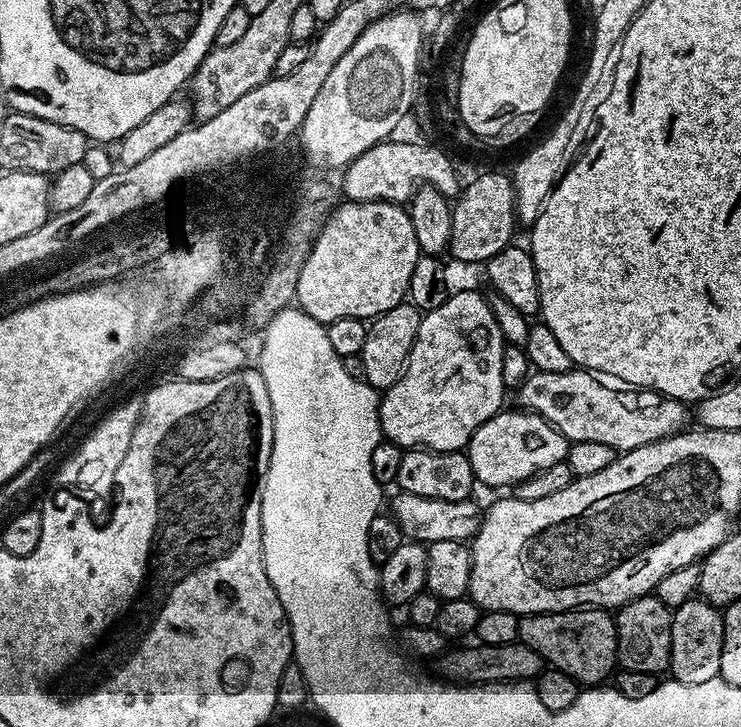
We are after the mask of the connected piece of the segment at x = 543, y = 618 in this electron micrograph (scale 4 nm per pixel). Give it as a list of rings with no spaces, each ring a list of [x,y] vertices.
[[[577,608],[570,612],[538,612],[531,616],[519,617],[519,643],[530,646],[540,655],[541,661],[562,670],[576,679],[581,686],[600,686],[613,675],[617,667],[616,622],[607,611],[598,608]]]

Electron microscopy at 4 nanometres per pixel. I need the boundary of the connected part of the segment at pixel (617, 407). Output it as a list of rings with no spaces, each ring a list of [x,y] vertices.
[[[587,370],[533,371],[521,382],[518,395],[521,409],[541,416],[572,444],[602,442],[620,454],[675,436],[685,427],[684,419],[690,416],[689,409],[688,412],[684,409],[687,408],[685,401],[663,396],[660,392],[653,392],[651,388],[617,386]]]

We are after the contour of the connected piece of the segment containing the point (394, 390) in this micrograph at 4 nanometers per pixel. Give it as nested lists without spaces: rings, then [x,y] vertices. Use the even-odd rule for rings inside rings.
[[[456,292],[449,295],[438,310],[430,310],[420,317],[418,334],[408,355],[404,372],[381,395],[380,430],[383,439],[405,450],[430,452],[459,452],[467,449],[470,438],[497,412],[501,411],[506,395],[502,382],[502,354],[506,347],[499,324],[491,312],[487,299],[476,292]]]

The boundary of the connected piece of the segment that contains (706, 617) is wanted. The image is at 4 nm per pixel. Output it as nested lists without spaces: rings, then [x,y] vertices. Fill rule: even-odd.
[[[693,598],[674,609],[670,630],[671,679],[693,684],[717,679],[722,666],[724,645],[724,618],[721,609],[703,598]]]

